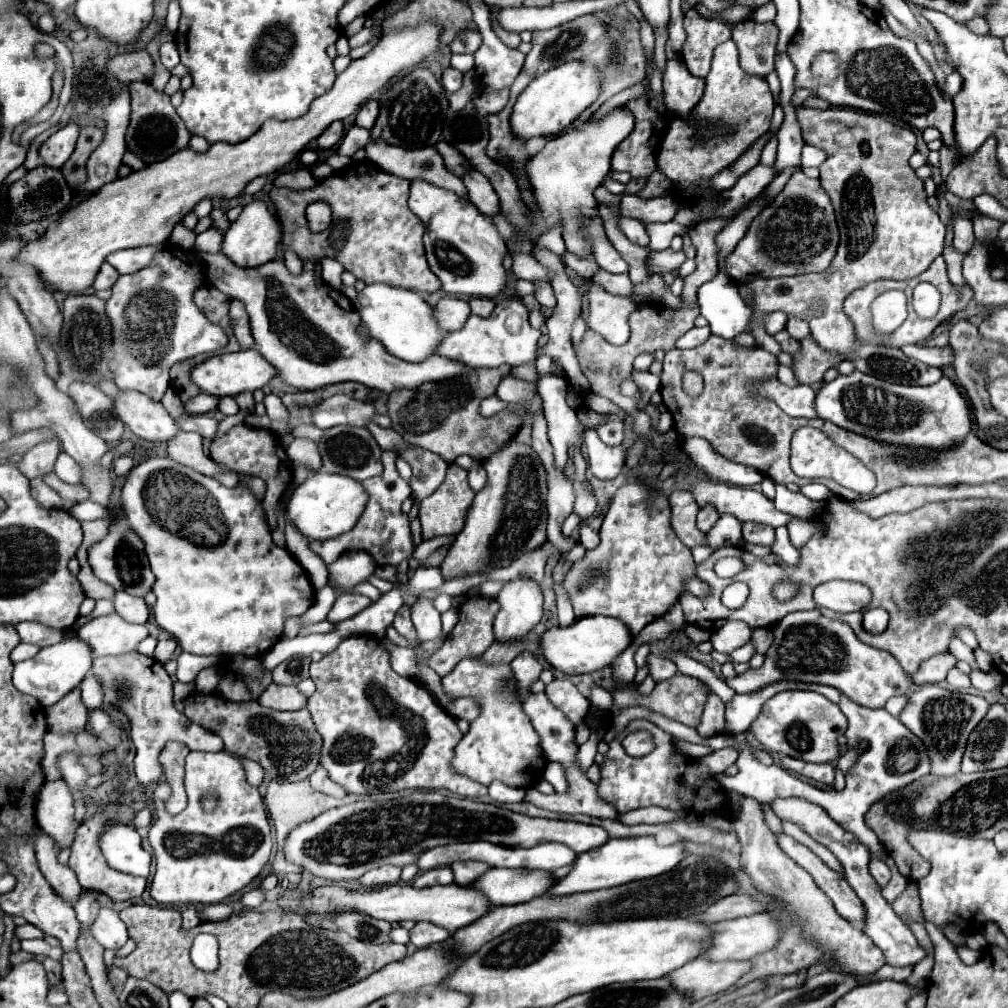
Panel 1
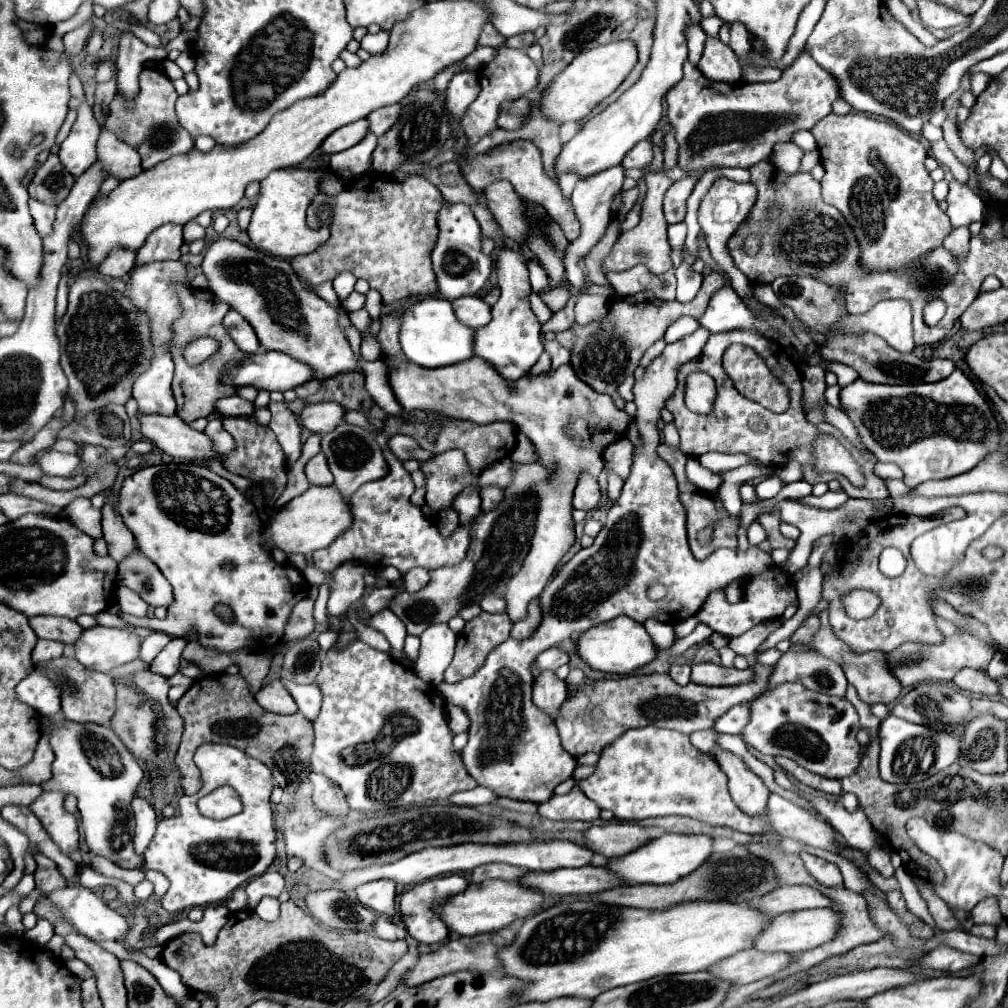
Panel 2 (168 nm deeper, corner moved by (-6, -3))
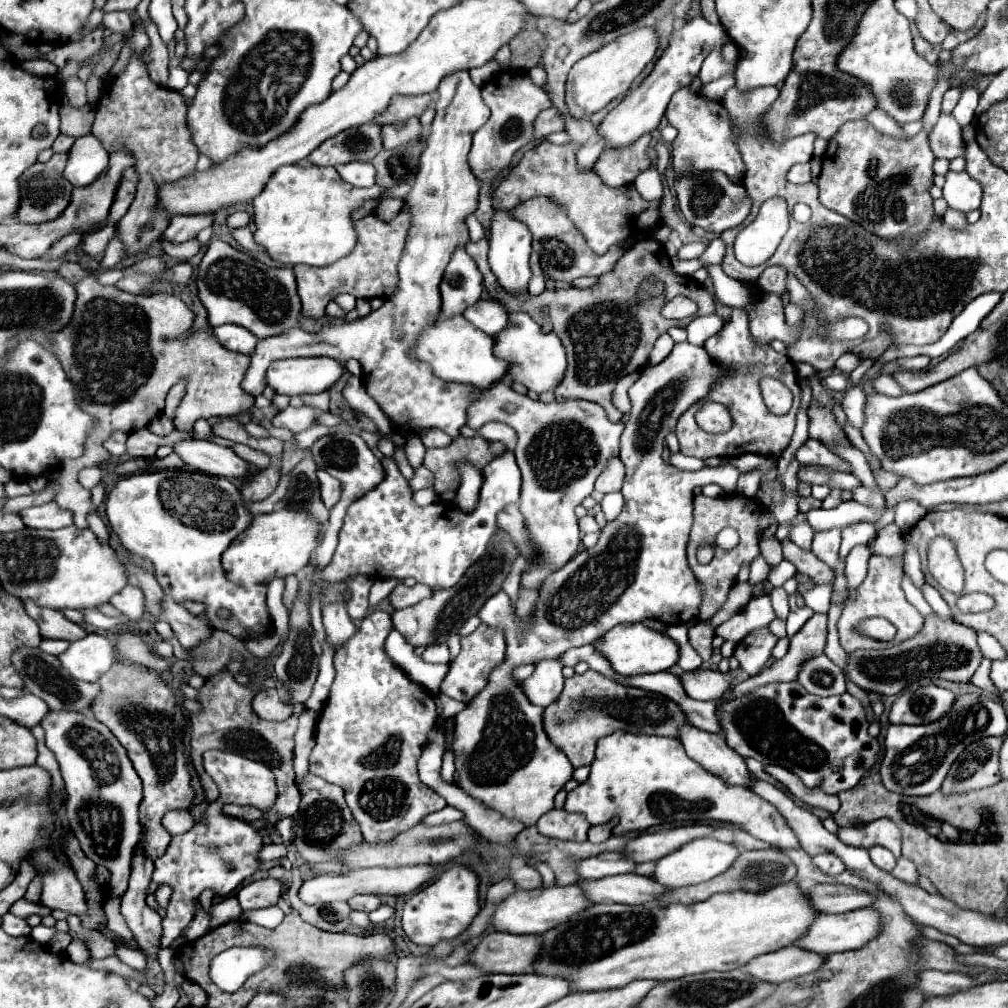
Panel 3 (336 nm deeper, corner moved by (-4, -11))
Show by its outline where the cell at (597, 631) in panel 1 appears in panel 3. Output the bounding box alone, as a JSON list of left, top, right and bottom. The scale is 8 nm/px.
[596,623,678,675]

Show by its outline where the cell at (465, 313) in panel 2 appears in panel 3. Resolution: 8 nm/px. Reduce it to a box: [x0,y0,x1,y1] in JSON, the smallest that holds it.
[464,299,508,335]

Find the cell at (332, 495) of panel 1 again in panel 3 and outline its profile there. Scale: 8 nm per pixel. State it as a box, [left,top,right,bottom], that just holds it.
[222,509,320,587]

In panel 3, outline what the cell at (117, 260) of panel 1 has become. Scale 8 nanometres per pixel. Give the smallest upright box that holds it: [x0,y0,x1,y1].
[164,213,216,243]

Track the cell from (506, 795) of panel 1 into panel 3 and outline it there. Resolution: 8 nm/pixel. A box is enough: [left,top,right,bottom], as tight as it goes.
[422,807,464,825]

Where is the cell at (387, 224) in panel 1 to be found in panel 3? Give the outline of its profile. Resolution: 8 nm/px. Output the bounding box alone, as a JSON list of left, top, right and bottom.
[294,209,410,319]

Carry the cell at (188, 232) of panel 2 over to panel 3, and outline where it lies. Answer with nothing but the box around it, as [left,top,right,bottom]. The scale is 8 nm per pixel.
[166,239,200,261]

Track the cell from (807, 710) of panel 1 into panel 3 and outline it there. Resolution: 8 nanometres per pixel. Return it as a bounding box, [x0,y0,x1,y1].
[716,683,880,793]

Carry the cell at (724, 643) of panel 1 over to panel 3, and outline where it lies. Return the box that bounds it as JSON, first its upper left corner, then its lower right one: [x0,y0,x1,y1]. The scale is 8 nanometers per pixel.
[734,627,778,675]

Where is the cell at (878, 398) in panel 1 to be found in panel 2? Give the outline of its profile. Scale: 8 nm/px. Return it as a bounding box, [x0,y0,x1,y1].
[840,371,1000,485]

